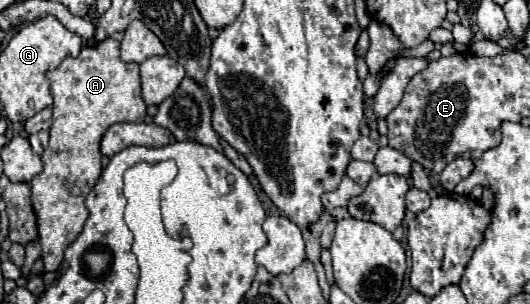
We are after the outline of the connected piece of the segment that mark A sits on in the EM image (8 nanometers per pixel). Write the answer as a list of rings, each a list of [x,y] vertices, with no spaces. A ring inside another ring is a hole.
[[[106,38],[94,46],[84,46],[76,58],[64,58],[64,62],[50,74],[50,80],[54,98],[50,144],[42,154],[44,170],[30,180],[32,206],[38,216],[44,272],[58,270],[64,250],[84,228],[88,218],[84,198],[102,174],[100,140],[104,132],[116,122],[142,122],[146,118],[138,64],[126,64],[120,60],[120,42],[114,38]],[[64,180],[80,186],[82,196],[72,196],[64,188]]]

